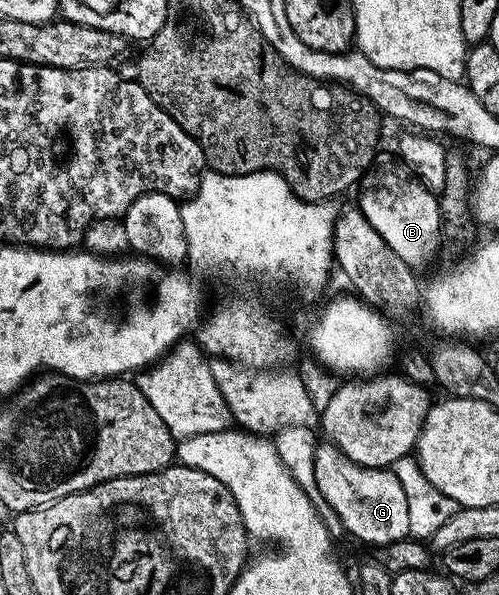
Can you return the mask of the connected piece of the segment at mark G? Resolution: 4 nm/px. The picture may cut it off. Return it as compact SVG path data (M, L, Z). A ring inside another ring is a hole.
M321 443L315 451L315 483L321 492L322 502L330 505L335 515L339 515L350 538L358 537L359 540L373 545L372 547L380 547L409 537L407 495L404 494L399 479L389 469L368 469L347 459L347 455L343 455L343 451L339 451L336 445Z

